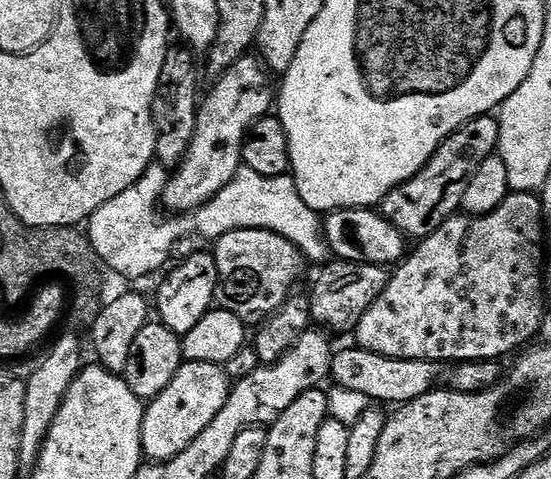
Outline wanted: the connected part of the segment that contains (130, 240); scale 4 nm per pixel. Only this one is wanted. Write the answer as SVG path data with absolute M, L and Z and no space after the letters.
M152 164L139 182L120 192L120 196L112 196L108 204L100 204L100 208L96 208L96 212L88 219L92 248L98 253L99 259L109 269L111 266L120 277L142 278L149 270L156 269L158 257L168 253L170 246L177 244L177 234L181 230L186 234L203 234L209 240L216 240L237 230L271 230L284 236L284 240L296 244L307 263L326 264L331 261L323 219L319 211L304 204L290 174L275 178L260 176L260 172L252 172L252 168L241 165L237 176L209 202L185 215L181 221L158 222L158 210L167 177L167 167Z

